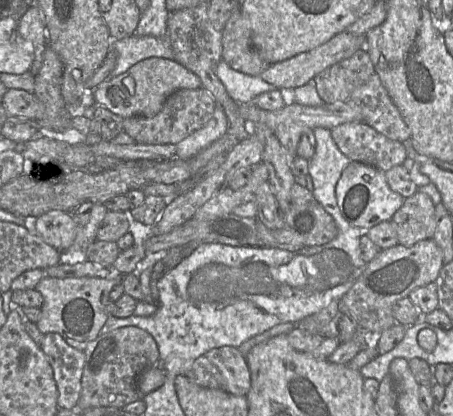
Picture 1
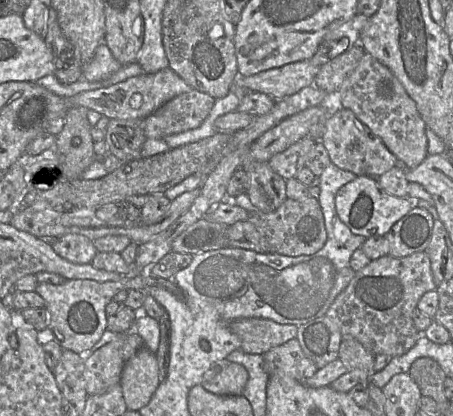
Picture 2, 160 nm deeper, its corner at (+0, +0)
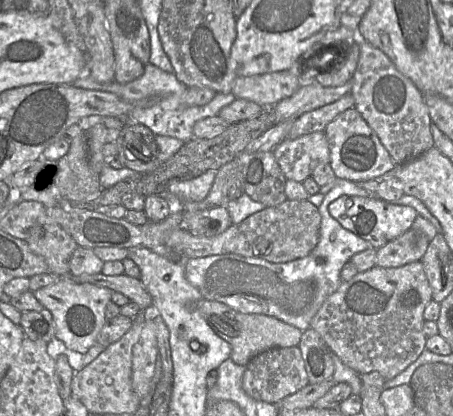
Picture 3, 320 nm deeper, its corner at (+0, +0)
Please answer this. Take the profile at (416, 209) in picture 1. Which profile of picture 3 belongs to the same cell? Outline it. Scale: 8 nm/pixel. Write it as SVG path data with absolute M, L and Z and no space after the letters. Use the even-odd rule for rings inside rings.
M411 228L377 249L376 265L383 268L396 268L421 261L429 243L423 232Z

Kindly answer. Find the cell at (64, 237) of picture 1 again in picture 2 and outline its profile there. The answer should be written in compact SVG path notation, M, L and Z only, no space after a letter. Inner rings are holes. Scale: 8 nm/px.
M66 234L49 242L60 257L75 264L89 264L97 253L93 241L80 234Z

